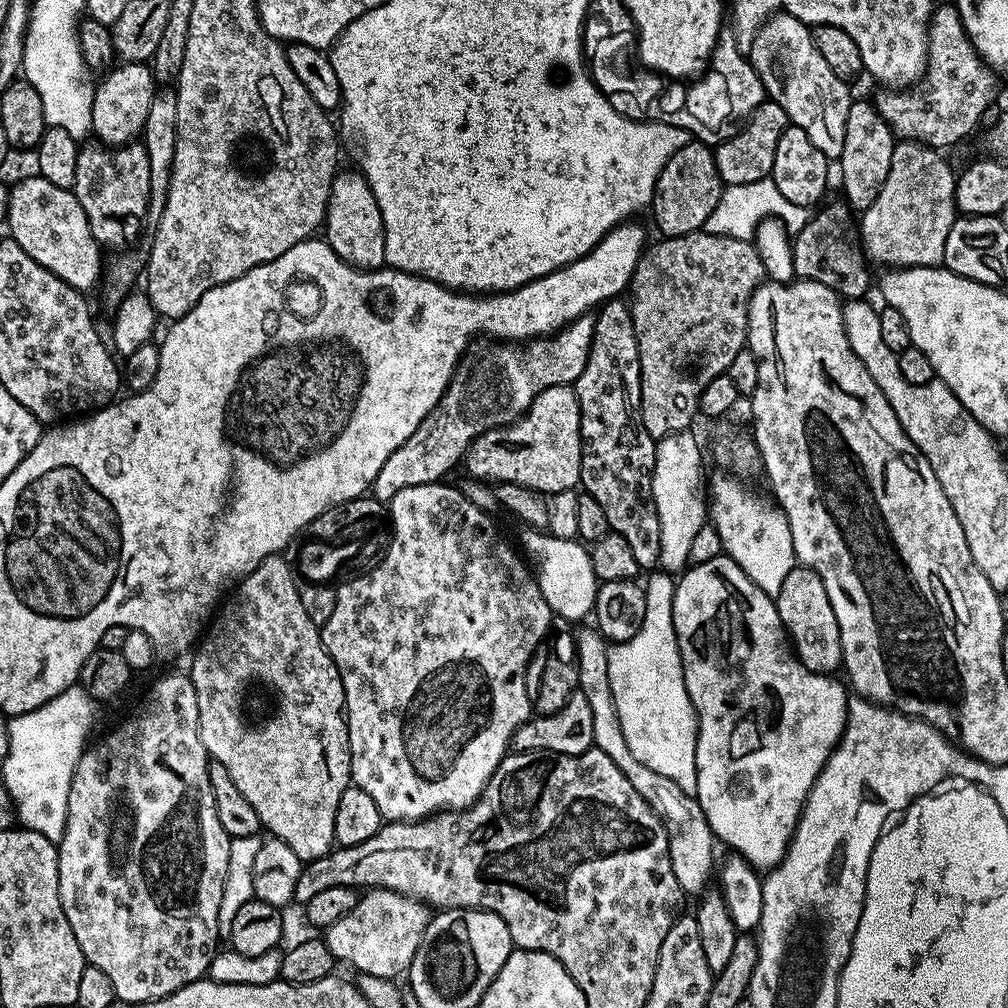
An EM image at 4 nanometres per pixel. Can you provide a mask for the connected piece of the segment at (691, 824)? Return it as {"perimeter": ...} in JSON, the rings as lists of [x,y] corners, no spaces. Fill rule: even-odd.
{"perimeter":[[[591,627],[584,628],[574,636],[574,663],[578,670],[580,683],[578,690],[590,702],[590,714],[594,714],[594,745],[630,778],[630,786],[642,794],[642,798],[655,810],[664,829],[668,831],[670,846],[670,866],[674,866],[674,878],[678,878],[678,886],[685,897],[699,897],[709,887],[708,879],[713,879],[712,855],[718,849],[718,841],[712,835],[712,827],[701,810],[695,796],[687,796],[670,778],[662,778],[662,774],[654,774],[634,754],[630,754],[630,746],[626,746],[626,734],[622,734],[622,722],[618,722],[618,710],[614,706],[614,694],[610,690],[610,674],[608,673],[608,650],[599,631]],[[708,884],[708,885],[707,885]]]}

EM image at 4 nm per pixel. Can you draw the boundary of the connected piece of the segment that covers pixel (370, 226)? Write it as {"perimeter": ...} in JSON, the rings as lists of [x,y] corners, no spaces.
{"perimeter":[[[340,170],[333,176],[325,212],[324,239],[352,268],[372,271],[385,265],[385,227],[377,199],[361,171]]]}

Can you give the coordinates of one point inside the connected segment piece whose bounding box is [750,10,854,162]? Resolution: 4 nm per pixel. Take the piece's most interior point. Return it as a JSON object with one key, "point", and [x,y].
{"point":[783,54]}

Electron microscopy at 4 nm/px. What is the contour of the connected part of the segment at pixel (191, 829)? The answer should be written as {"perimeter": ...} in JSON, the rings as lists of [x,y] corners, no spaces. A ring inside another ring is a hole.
{"perimeter":[[[168,672],[149,686],[148,693],[140,700],[140,709],[133,716],[126,717],[117,728],[110,729],[97,744],[89,743],[76,763],[76,773],[70,782],[68,795],[66,830],[58,845],[58,894],[66,922],[70,922],[70,930],[74,930],[74,938],[78,938],[78,946],[82,946],[85,961],[110,978],[110,986],[114,986],[117,1001],[125,1000],[128,1006],[157,1000],[178,990],[183,984],[201,979],[207,973],[208,964],[218,948],[218,910],[222,906],[231,839],[222,830],[222,822],[218,822],[214,792],[208,778],[209,759],[208,751],[200,741],[198,700],[192,677],[185,673],[183,676],[180,672]]]}

